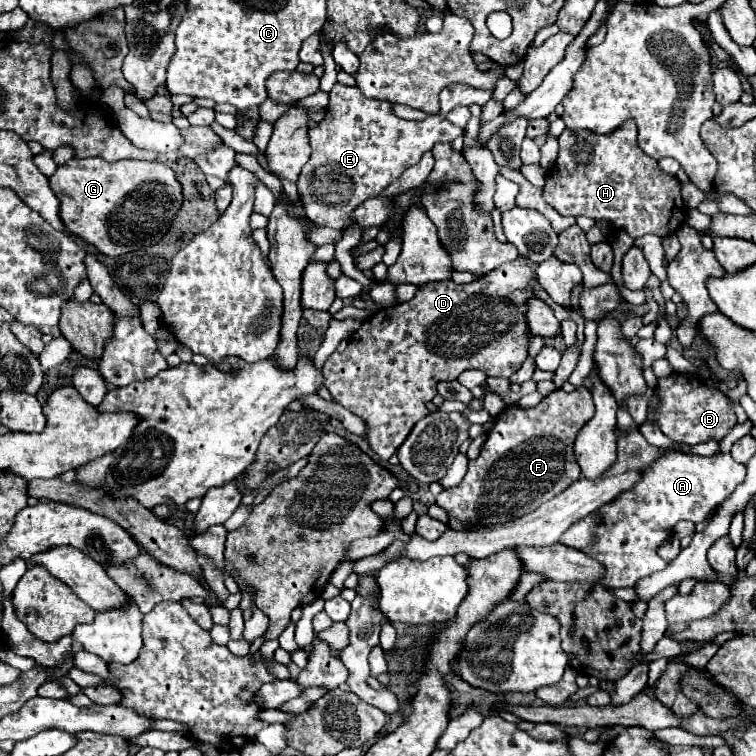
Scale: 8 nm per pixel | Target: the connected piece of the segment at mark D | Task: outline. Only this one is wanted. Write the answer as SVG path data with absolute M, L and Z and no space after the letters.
M519 257L467 285L457 285L453 281L427 283L419 287L411 301L379 309L371 315L371 321L367 317L349 337L347 349L343 353L335 351L325 361L321 369L325 377L323 385L329 389L335 403L343 405L365 421L365 439L383 461L391 459L415 423L431 413L427 405L437 395L437 383L453 381L467 369L479 369L487 377L511 377L523 365L529 341L525 301L527 295L533 295L529 287L533 277L535 271L525 265L523 257Z

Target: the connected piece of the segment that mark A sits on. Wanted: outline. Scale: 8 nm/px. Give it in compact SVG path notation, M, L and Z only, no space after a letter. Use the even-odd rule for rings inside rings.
M667 451L641 471L641 479L629 491L623 491L611 503L599 507L599 521L595 521L595 513L575 521L559 537L559 543L599 561L605 569L601 585L607 589L635 587L639 579L667 567L657 555L657 547L671 535L675 523L681 519L703 523L709 513L743 483L745 471L745 465L735 463L729 453L699 457L683 451Z

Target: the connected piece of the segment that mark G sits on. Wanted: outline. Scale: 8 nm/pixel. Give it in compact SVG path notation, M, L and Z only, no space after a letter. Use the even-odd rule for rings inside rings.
M99 157L71 159L63 167L57 167L57 171L49 177L49 185L59 199L59 217L63 219L65 229L109 257L155 245L165 235L165 231L169 231L171 219L181 207L181 187L175 179L175 173L167 165L155 161L123 159L119 163L107 163Z

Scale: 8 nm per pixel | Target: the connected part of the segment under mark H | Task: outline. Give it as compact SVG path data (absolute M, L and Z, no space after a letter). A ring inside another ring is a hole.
M625 123L611 135L591 135L591 131L569 131L565 129L559 137L559 157L555 167L547 173L543 187L543 199L559 213L579 217L585 215L595 221L607 221L615 231L625 231L631 239L647 233L665 237L675 233L687 217L687 207L681 199L681 183L677 177L659 169L657 161L643 155L637 145L635 123Z

